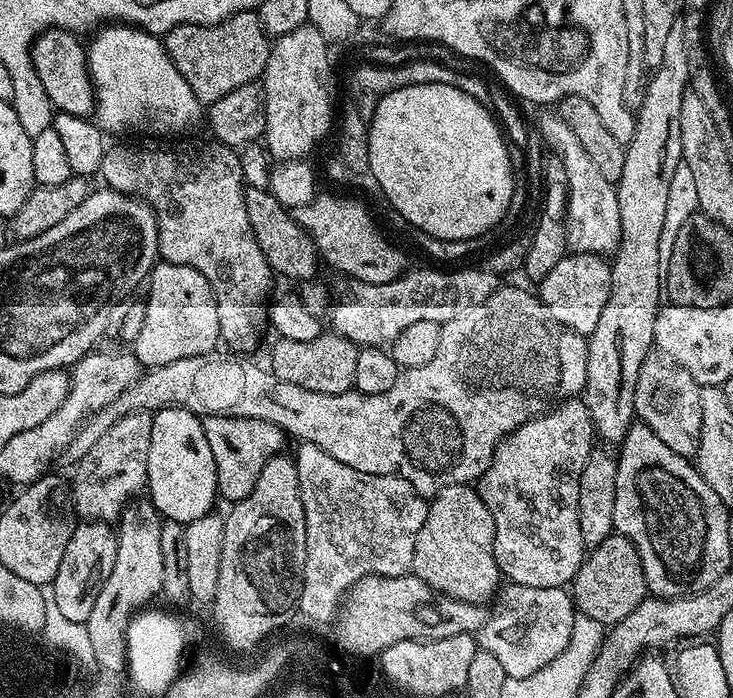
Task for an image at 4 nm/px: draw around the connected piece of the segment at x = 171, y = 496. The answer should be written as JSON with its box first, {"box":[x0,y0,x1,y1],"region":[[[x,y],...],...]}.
{"box":[146,407,218,525],"region":[[[179,407],[162,408],[153,415],[146,492],[163,519],[176,520],[179,524],[186,525],[194,518],[202,518],[213,511],[215,504],[212,503],[218,500],[214,454],[210,454],[210,442],[206,442],[201,417]]]}

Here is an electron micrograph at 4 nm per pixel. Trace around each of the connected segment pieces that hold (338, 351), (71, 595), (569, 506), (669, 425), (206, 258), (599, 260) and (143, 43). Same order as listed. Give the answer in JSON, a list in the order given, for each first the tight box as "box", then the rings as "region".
[{"box":[271,331,358,394],"region":[[[325,331],[310,342],[294,342],[277,339],[272,348],[271,371],[278,379],[294,382],[302,390],[314,390],[318,394],[342,394],[353,391],[354,369],[358,362],[358,348],[347,336]]]},{"box":[50,520,117,625],"region":[[[103,520],[80,522],[73,527],[70,542],[66,542],[62,562],[58,565],[58,574],[54,574],[50,585],[50,600],[58,606],[63,617],[87,625],[90,610],[94,610],[94,602],[98,602],[106,578],[110,570],[114,570],[117,539],[113,527]]]},{"box":[478,398,594,588],"region":[[[573,398],[563,401],[535,420],[527,420],[521,428],[512,431],[511,436],[501,440],[495,454],[492,456],[490,466],[485,470],[478,481],[478,491],[482,502],[486,502],[486,510],[494,518],[494,558],[500,567],[501,577],[507,578],[511,583],[522,586],[534,586],[535,588],[562,588],[571,585],[572,580],[578,574],[586,555],[586,545],[582,538],[582,526],[578,526],[578,486],[582,478],[582,466],[586,466],[586,458],[594,447],[594,429],[590,410],[584,405],[583,399]]]},{"box":[634,350,702,457],"region":[[[659,350],[649,351],[642,362],[638,382],[634,386],[635,419],[645,424],[674,454],[695,457],[702,434],[702,394],[701,384],[678,362],[674,362]]]},{"box":[99,142,274,354],"region":[[[168,142],[165,148],[143,148],[140,144],[120,144],[117,148],[109,147],[105,151],[101,160],[99,175],[104,176],[104,180],[109,189],[114,192],[125,192],[127,196],[134,196],[151,206],[152,211],[156,213],[156,230],[158,232],[158,252],[161,257],[169,264],[177,264],[178,266],[190,266],[194,270],[198,270],[198,274],[202,274],[210,282],[212,293],[216,299],[218,306],[218,326],[220,327],[220,340],[228,343],[227,347],[233,353],[252,354],[252,351],[260,344],[260,327],[268,324],[268,308],[265,307],[269,303],[272,292],[272,280],[274,273],[270,265],[267,264],[266,255],[259,249],[259,244],[255,240],[252,233],[250,220],[246,214],[246,198],[244,197],[244,189],[246,181],[244,181],[244,172],[240,169],[240,160],[235,151],[219,142],[211,142],[212,144],[176,144],[180,142]]]},{"box":[538,252,612,338],"region":[[[572,252],[564,256],[538,284],[538,295],[545,310],[559,324],[587,338],[598,326],[602,310],[606,310],[611,285],[612,265],[604,256],[596,256],[592,252]]]},{"box":[86,22,202,138],"region":[[[116,22],[111,26],[104,26],[92,41],[87,41],[86,51],[88,54],[88,72],[92,75],[92,89],[96,91],[96,111],[94,113],[95,123],[100,126],[105,133],[109,132],[149,132],[152,136],[168,136],[164,138],[176,138],[179,132],[188,132],[196,123],[202,120],[202,105],[198,98],[194,98],[194,90],[190,90],[186,78],[178,74],[178,66],[174,66],[172,59],[168,57],[168,51],[164,49],[161,37],[151,32],[145,32],[143,28],[135,26],[125,26]]]}]

